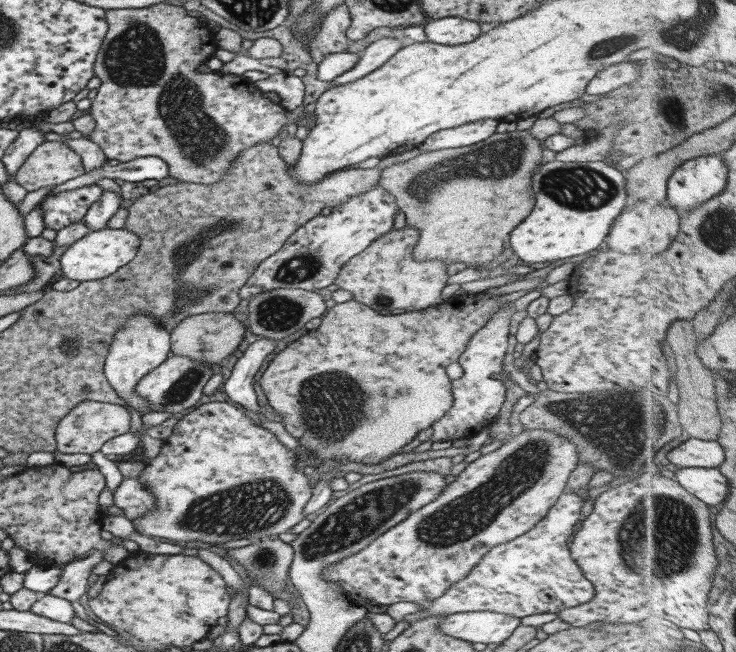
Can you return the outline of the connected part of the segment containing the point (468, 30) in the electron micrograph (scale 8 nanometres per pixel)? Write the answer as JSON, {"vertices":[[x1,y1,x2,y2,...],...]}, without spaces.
{"vertices":[[451,16,429,20,423,29,427,41,451,46,471,42,482,34,479,23]]}

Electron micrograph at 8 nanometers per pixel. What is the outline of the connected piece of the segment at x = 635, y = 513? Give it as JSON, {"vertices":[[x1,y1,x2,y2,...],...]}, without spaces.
{"vertices":[[645,468,635,478,601,492,595,498,591,514,582,518,581,528,573,534,569,544,569,555,584,578,593,584,595,594,589,602,560,610,556,616,571,627,600,621,633,623,657,620,698,633,709,630,709,594,717,574,715,568,719,566,711,516,712,508,681,486,673,474,655,474,655,468]]}

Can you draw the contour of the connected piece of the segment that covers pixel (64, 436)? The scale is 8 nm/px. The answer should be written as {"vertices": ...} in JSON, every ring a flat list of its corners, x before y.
{"vertices":[[86,400,75,405,55,426,55,453,92,455,101,449,107,440,127,433,131,424,131,416,127,410,109,402]]}

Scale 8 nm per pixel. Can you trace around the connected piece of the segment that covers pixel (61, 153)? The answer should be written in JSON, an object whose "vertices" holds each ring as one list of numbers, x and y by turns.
{"vertices":[[45,140,27,155,13,177,26,192,33,192,83,174,79,155,72,148,60,141]]}

